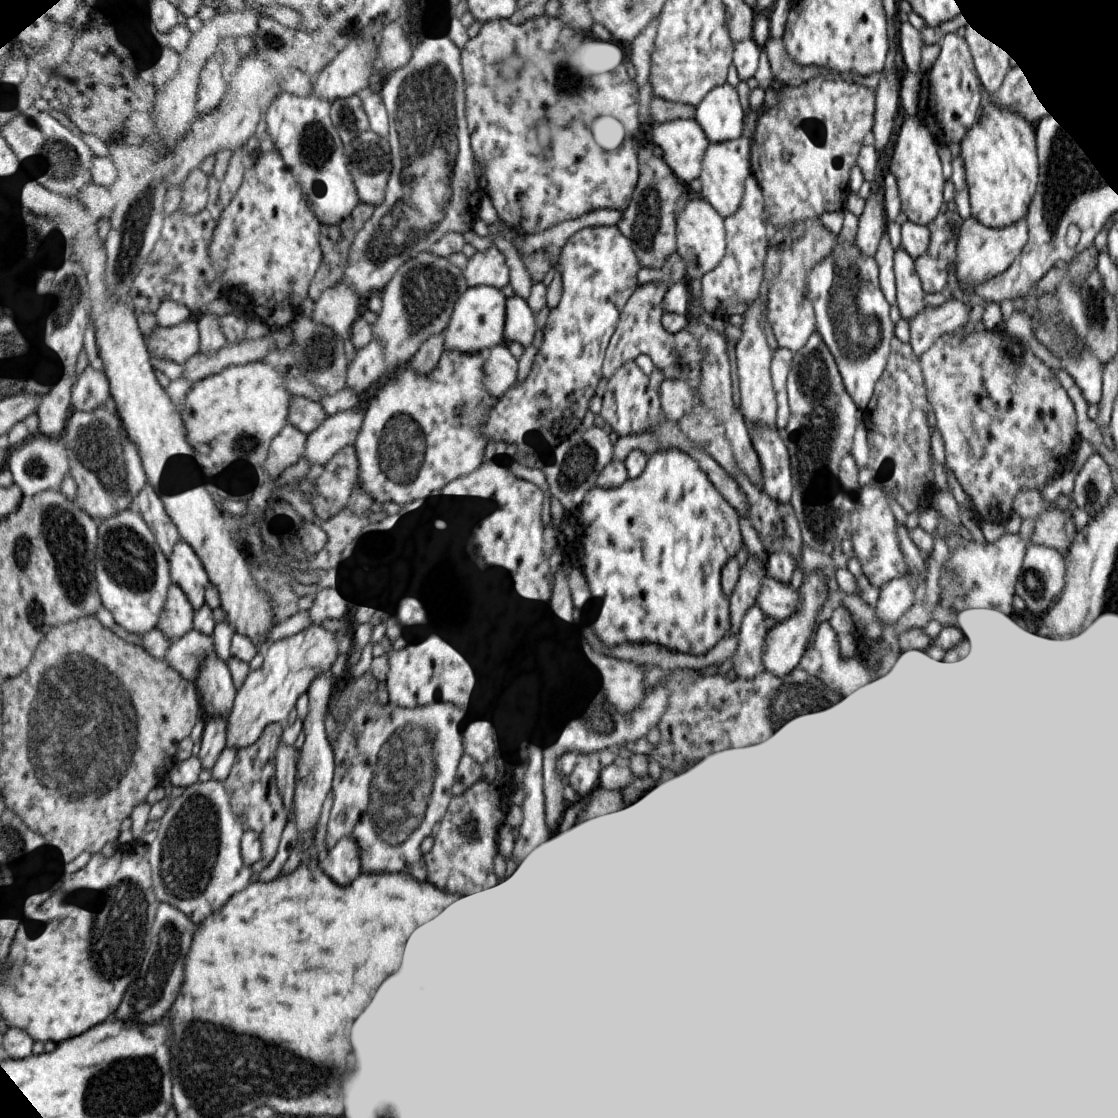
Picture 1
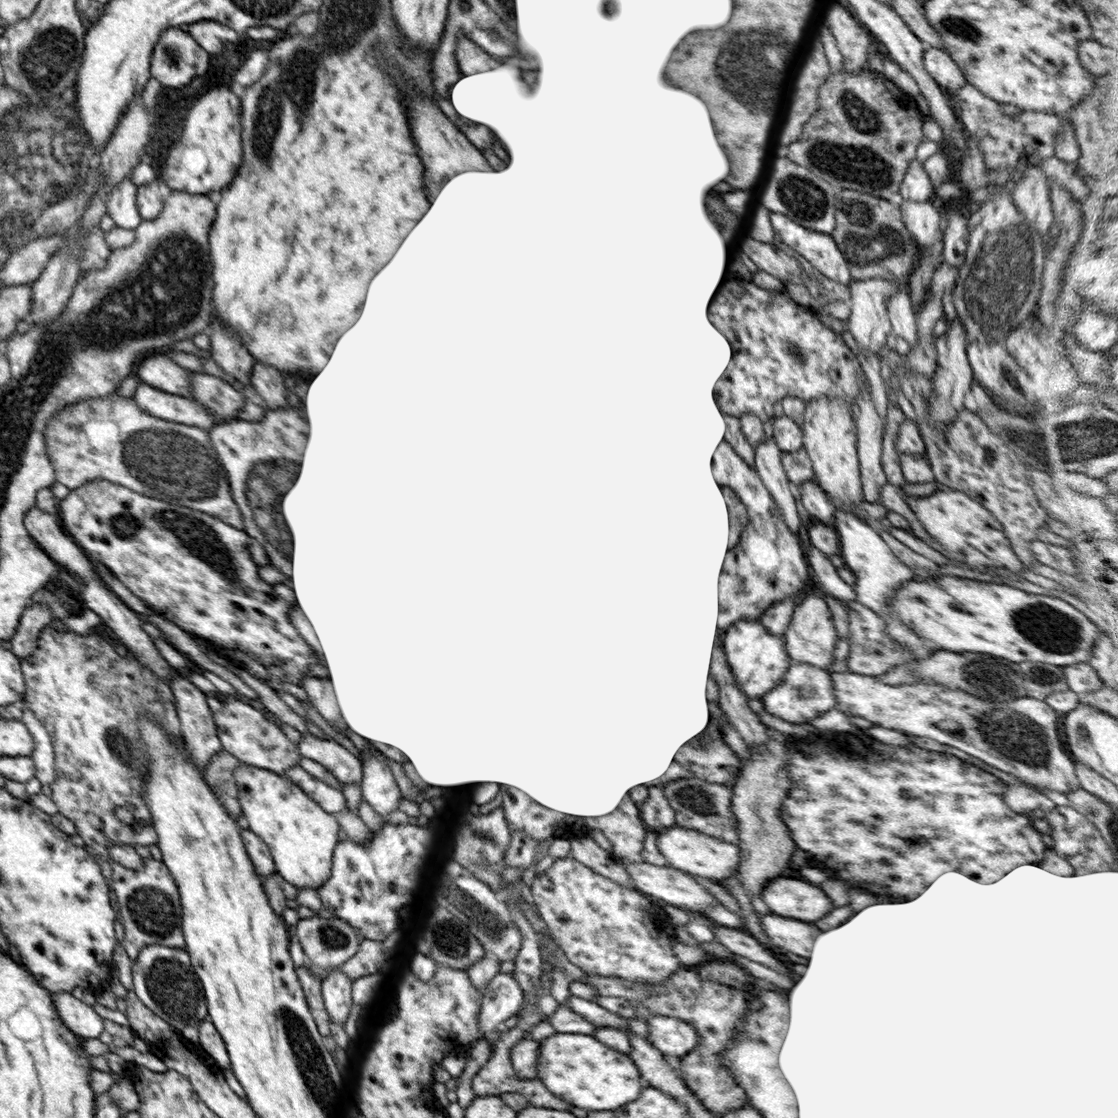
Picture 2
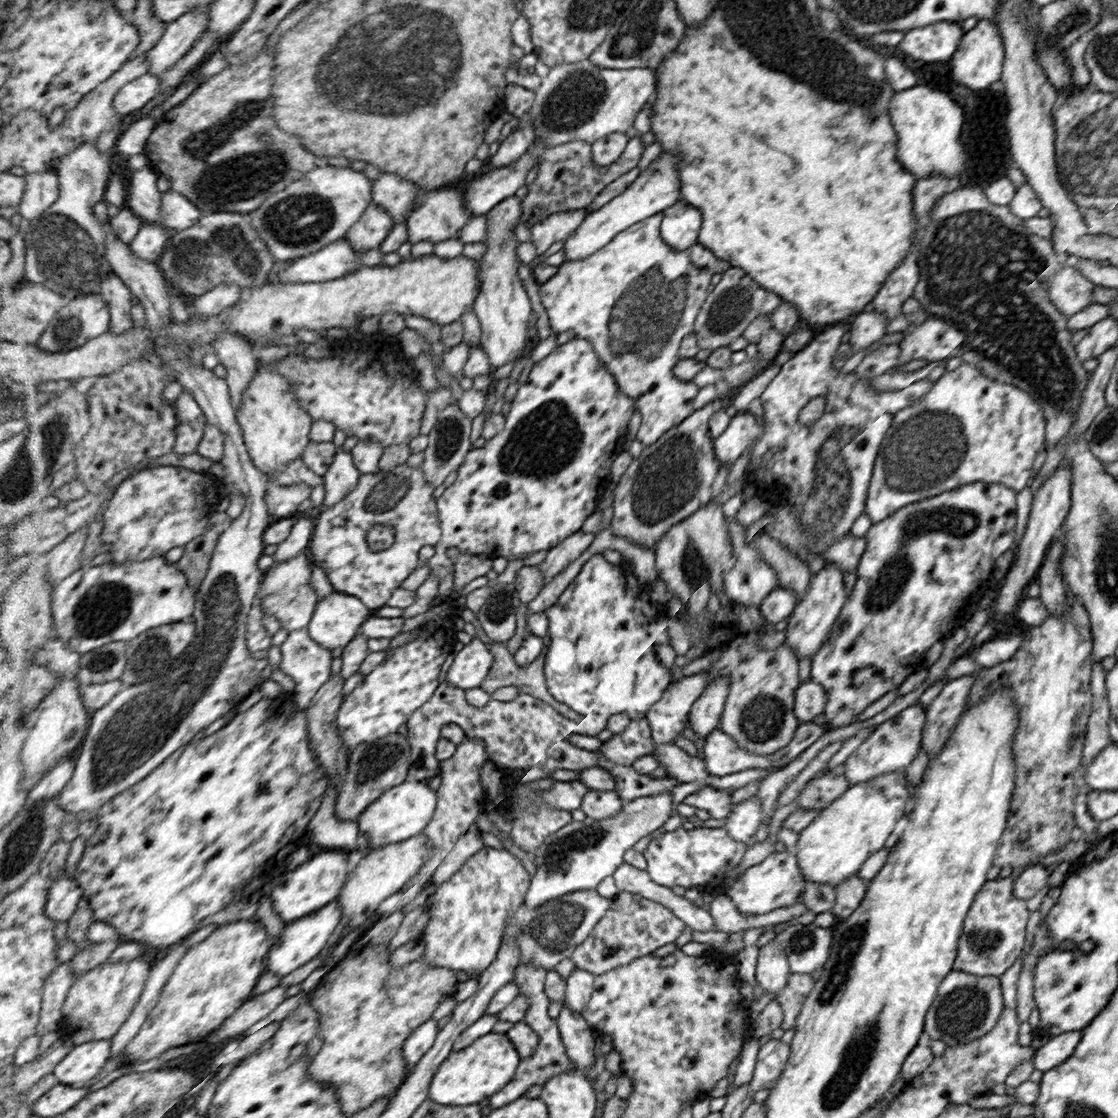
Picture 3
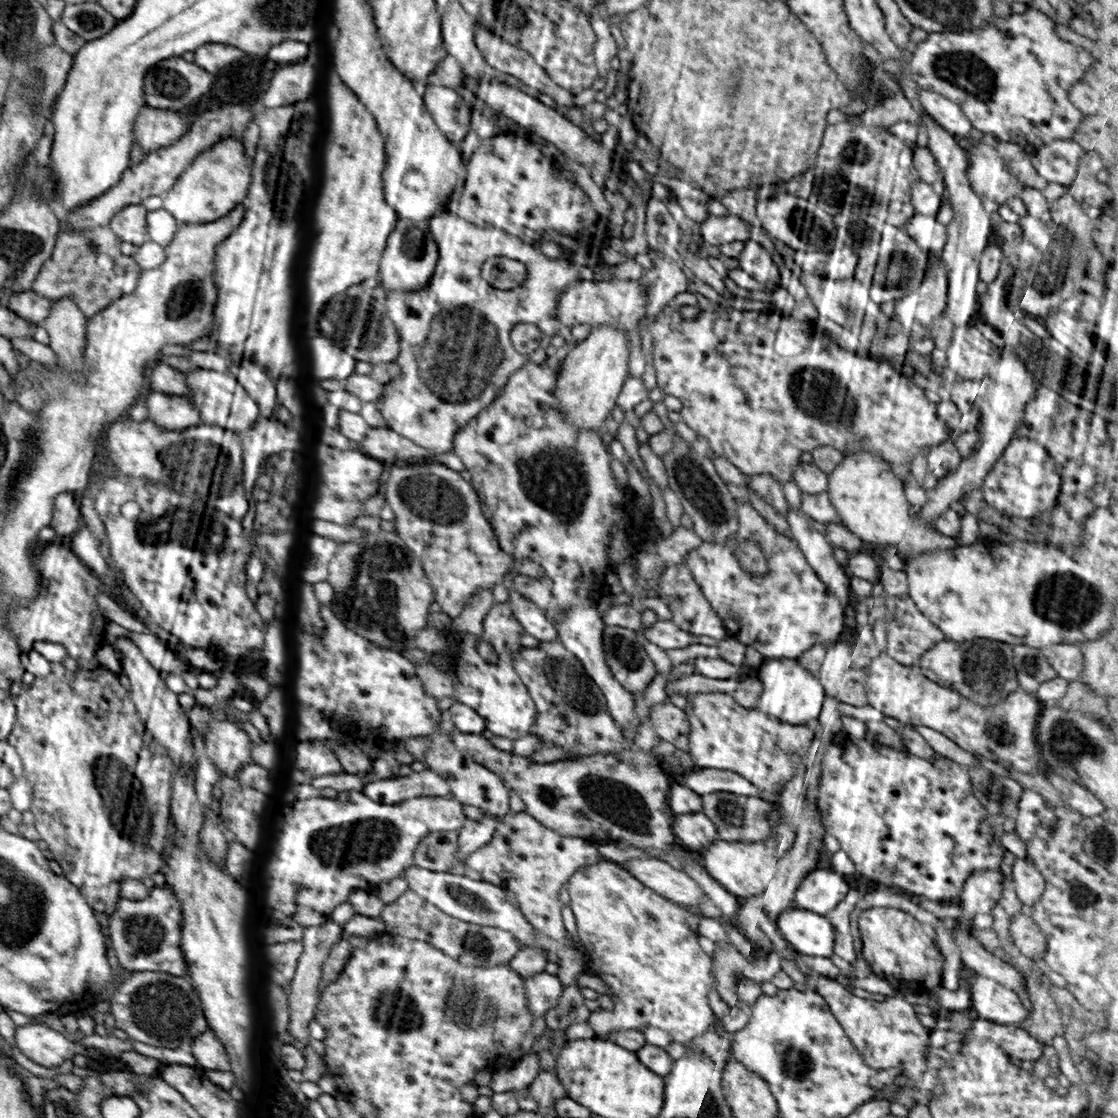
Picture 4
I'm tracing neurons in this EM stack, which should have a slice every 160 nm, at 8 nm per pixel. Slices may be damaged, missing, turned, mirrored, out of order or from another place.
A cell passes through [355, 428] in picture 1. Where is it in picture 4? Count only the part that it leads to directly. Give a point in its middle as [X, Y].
[819, 553]

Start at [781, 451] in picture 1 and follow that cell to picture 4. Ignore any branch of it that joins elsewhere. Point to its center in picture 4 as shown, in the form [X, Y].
[347, 843]

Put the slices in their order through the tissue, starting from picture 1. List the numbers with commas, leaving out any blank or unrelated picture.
1, 3, 2, 4

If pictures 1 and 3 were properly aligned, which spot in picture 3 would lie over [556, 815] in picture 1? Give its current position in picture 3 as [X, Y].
[756, 384]

